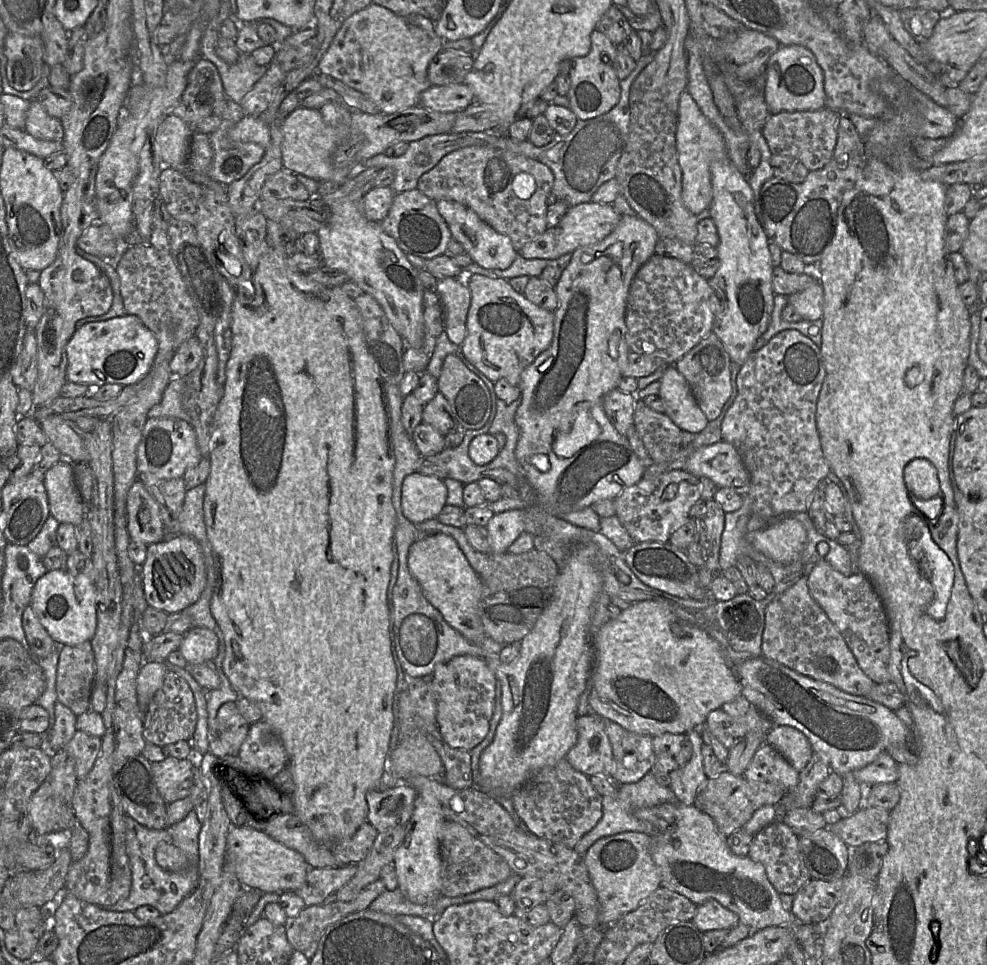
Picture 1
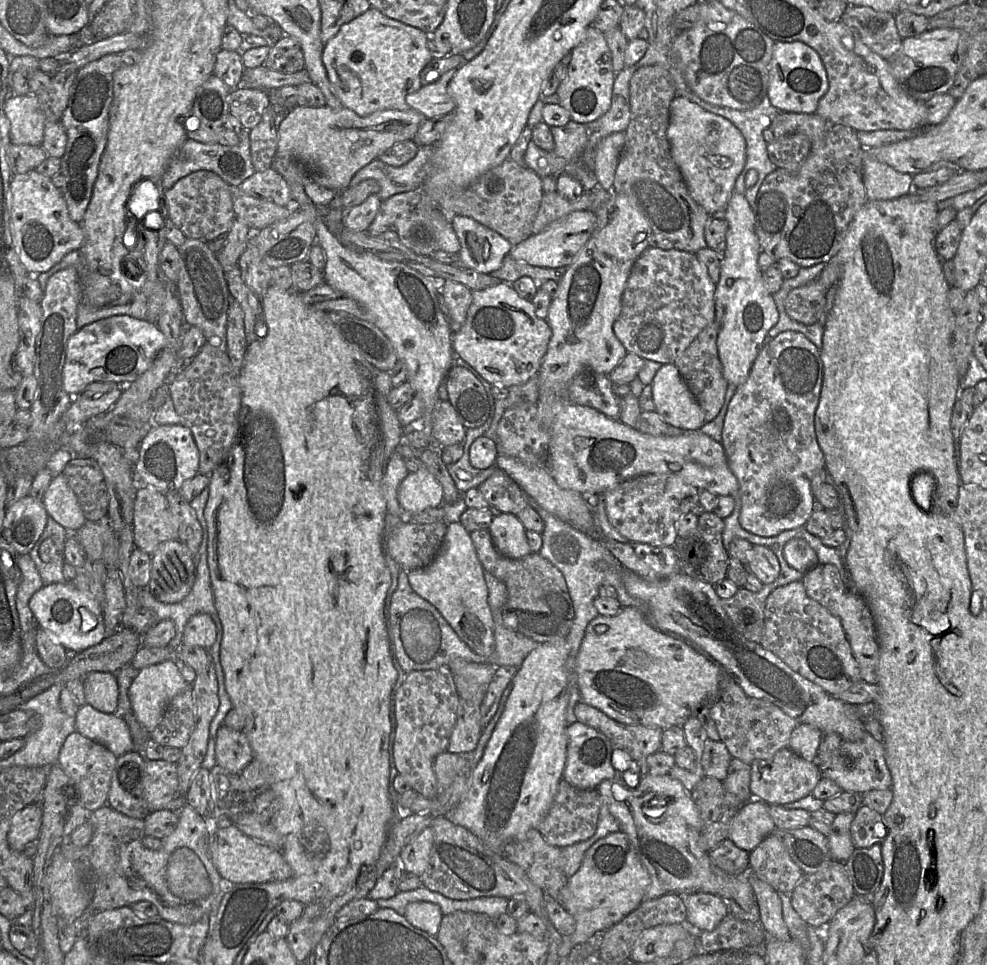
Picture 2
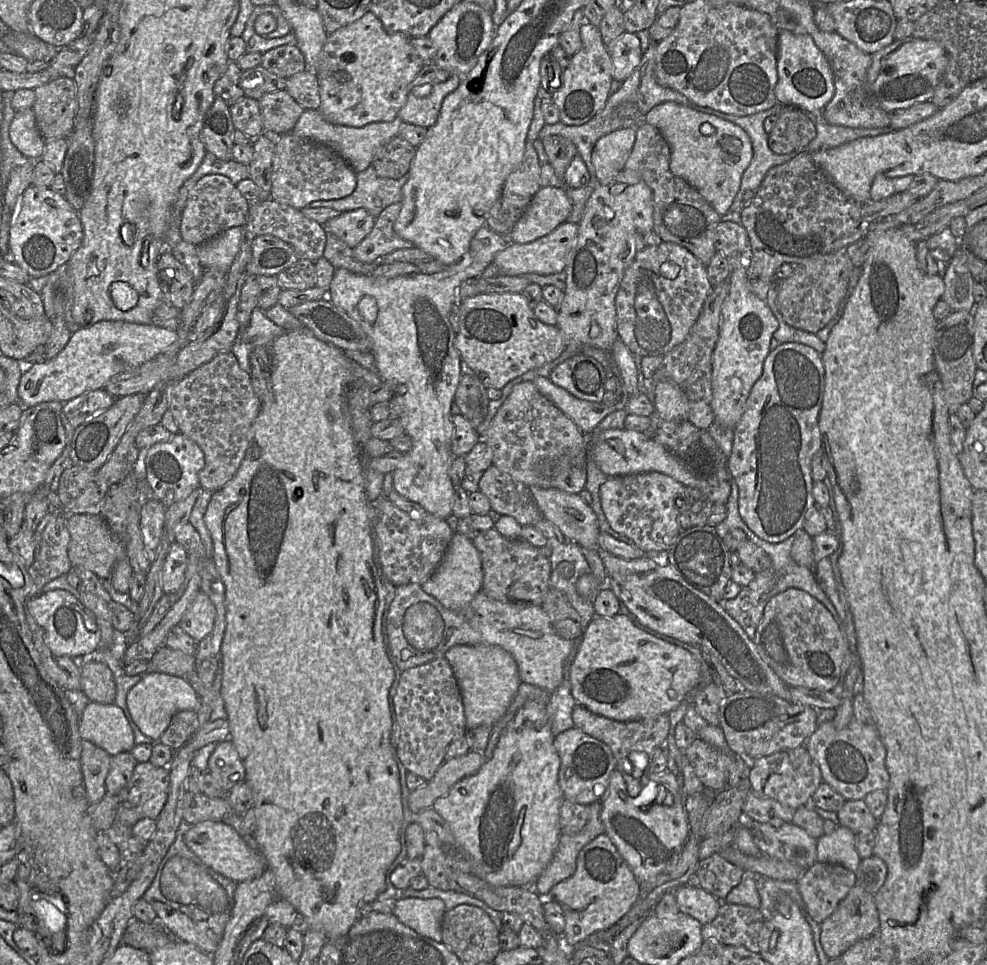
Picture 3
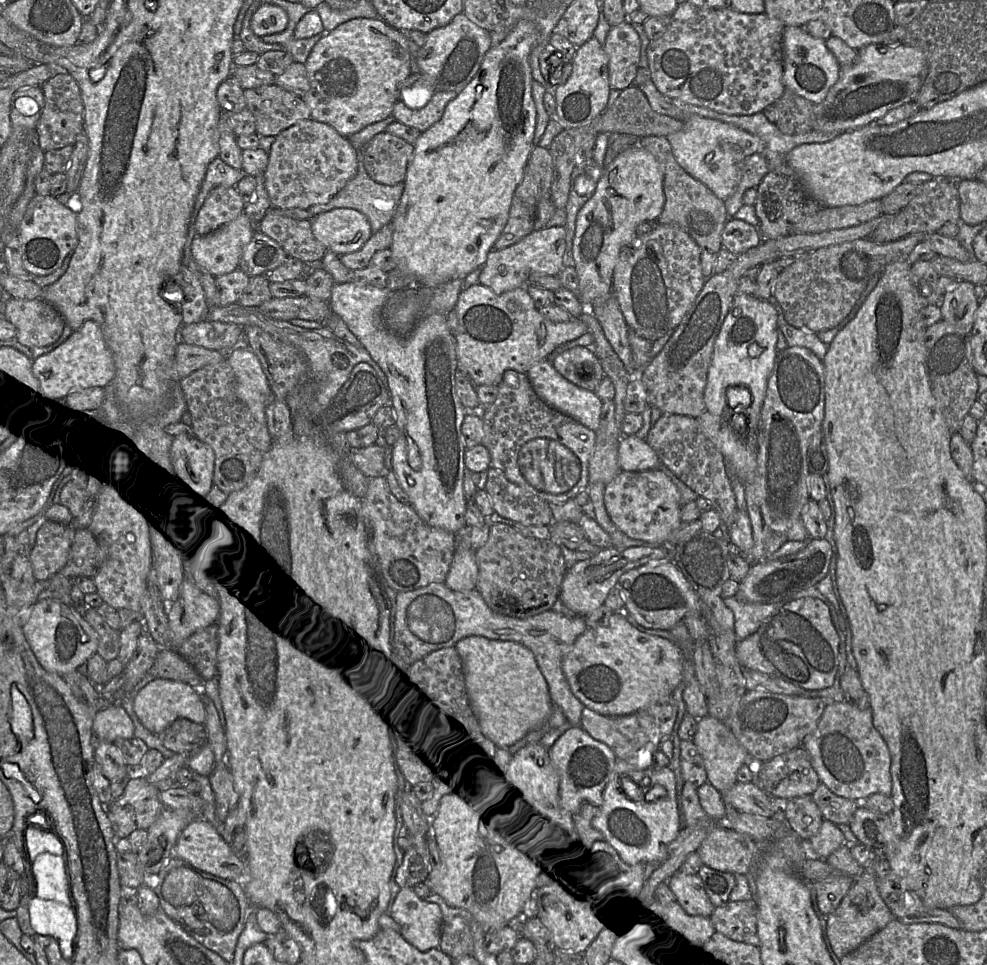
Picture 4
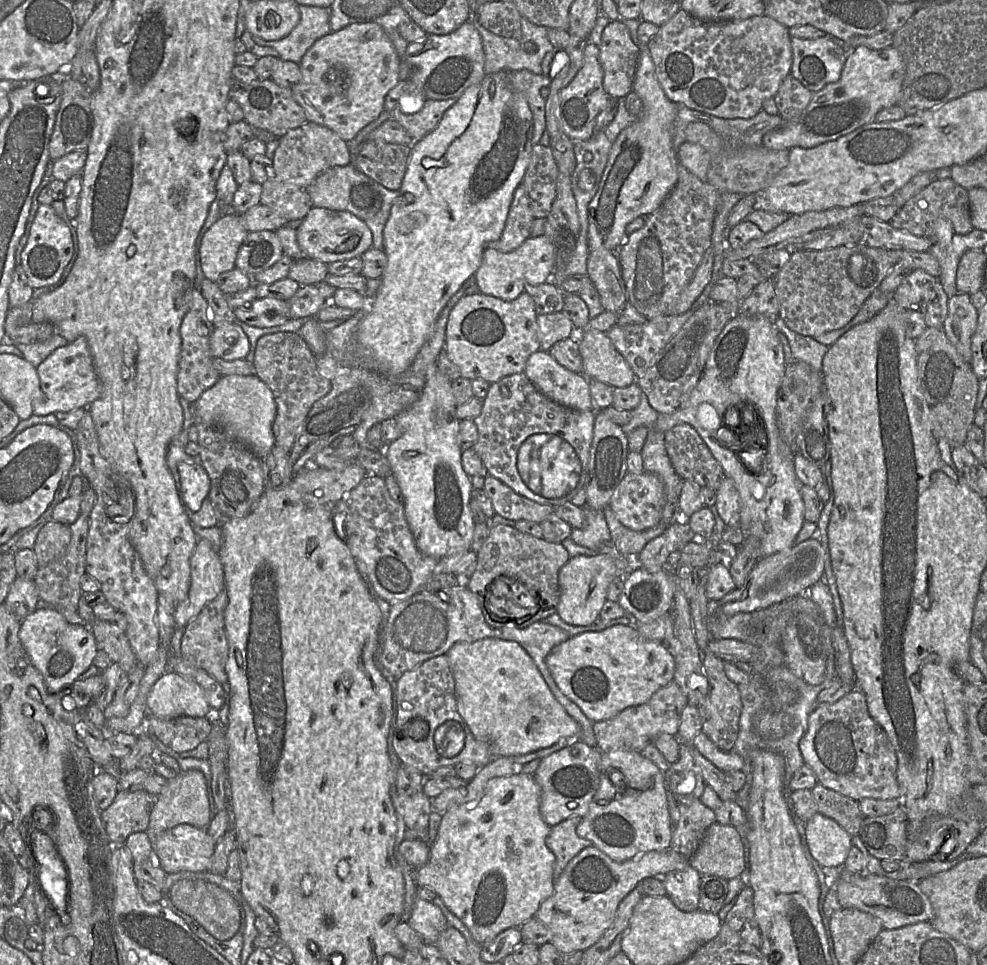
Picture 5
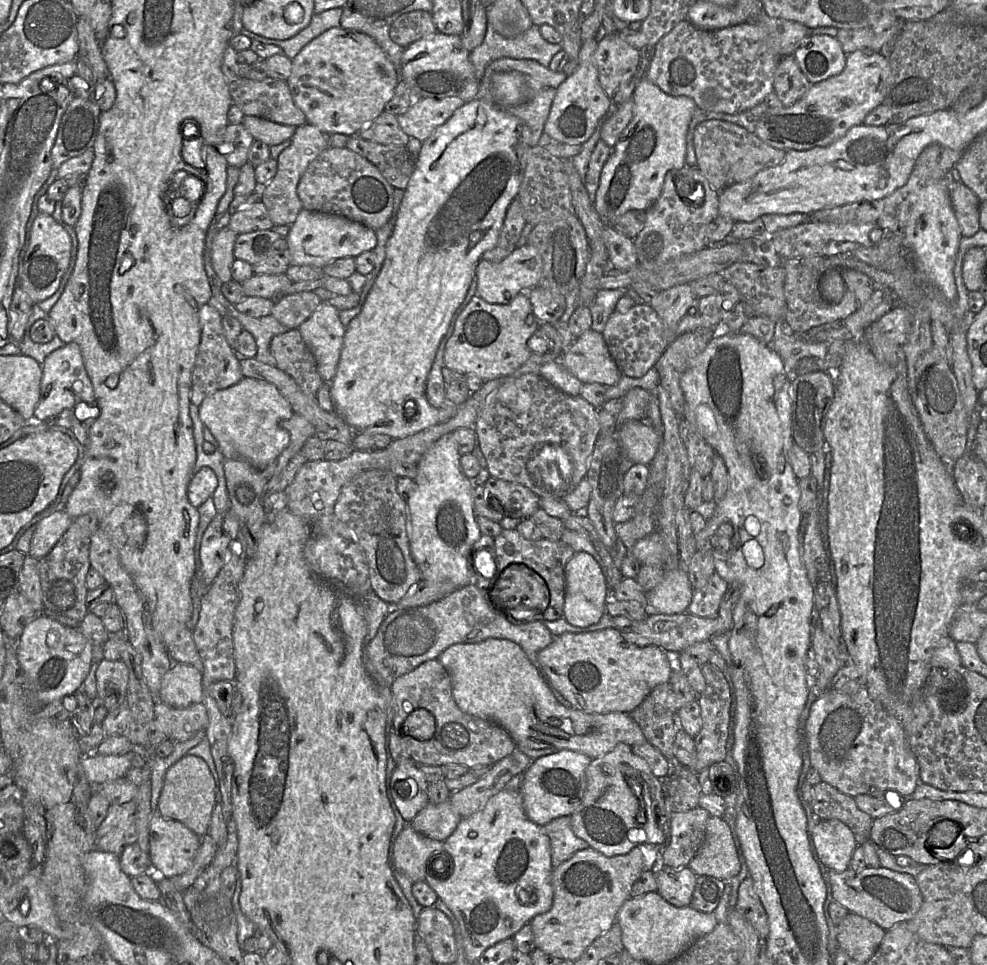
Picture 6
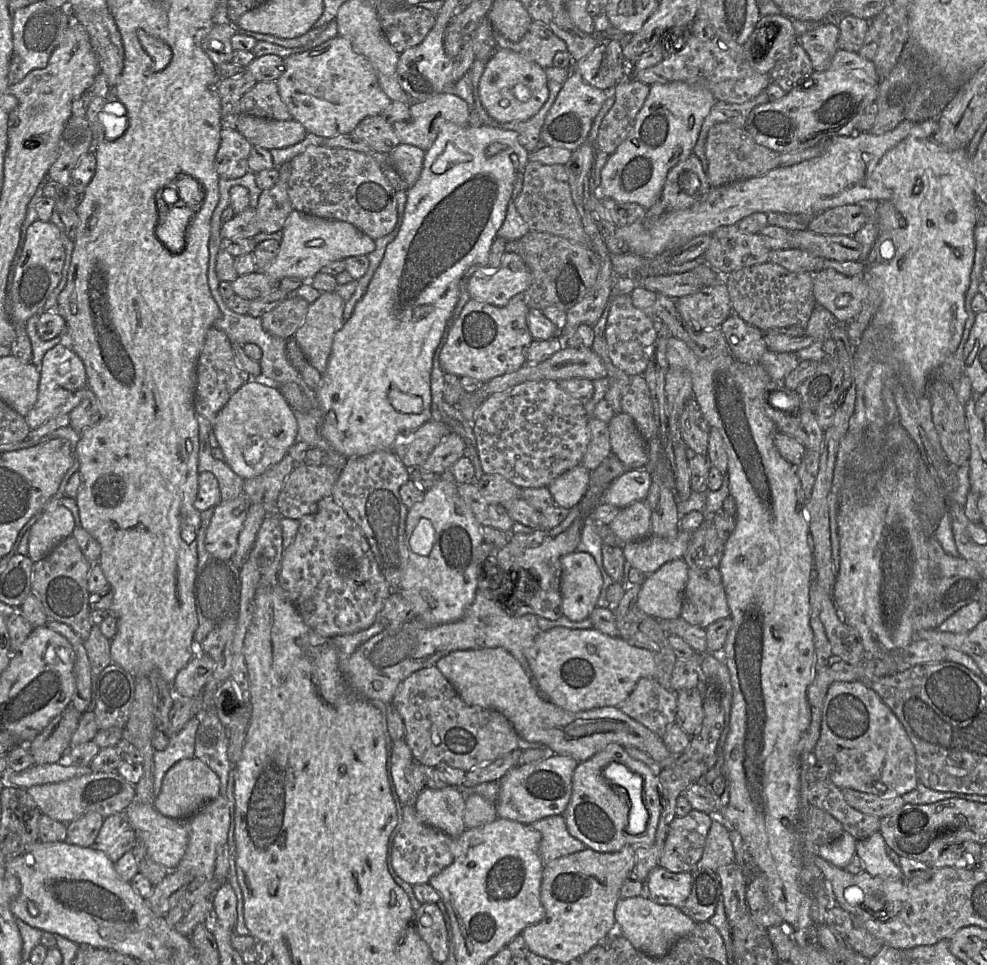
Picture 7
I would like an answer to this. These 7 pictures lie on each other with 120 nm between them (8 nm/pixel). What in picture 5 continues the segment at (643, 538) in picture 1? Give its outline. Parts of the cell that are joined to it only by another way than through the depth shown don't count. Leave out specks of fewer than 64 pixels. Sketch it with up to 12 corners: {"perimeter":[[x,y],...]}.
{"perimeter":[[627,473],[609,506],[635,531],[662,520],[664,484]]}

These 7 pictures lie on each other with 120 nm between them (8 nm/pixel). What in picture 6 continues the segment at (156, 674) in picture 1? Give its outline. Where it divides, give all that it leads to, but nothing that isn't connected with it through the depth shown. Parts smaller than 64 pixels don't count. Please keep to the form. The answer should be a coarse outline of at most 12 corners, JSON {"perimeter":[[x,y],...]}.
{"perimeter":[[172,662],[157,702],[185,708],[202,701],[203,673]]}

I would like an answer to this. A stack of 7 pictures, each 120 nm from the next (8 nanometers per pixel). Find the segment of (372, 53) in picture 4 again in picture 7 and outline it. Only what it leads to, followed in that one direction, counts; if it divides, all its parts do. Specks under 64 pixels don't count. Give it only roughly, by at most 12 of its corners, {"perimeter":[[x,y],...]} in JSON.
{"perimeter":[[337,35],[284,58],[292,118],[349,134],[392,102],[369,60]]}

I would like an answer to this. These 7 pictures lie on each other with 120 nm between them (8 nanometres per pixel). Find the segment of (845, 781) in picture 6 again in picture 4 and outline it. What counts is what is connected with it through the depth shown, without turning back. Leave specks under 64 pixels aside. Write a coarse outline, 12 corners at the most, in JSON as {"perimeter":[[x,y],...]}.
{"perimeter":[[829,701],[805,738],[820,782],[858,803],[891,795],[870,707]]}

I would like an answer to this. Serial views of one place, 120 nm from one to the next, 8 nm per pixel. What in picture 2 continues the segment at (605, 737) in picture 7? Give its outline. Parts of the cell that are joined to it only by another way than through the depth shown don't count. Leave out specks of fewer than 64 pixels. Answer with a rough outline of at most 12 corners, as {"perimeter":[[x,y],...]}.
{"perimeter":[[461,658],[447,666],[459,698],[480,706],[496,667]]}

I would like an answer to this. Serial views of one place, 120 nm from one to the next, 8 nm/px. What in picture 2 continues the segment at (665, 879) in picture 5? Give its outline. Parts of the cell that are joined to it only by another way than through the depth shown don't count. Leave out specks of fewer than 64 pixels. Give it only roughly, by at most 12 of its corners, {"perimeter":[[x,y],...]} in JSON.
{"perimeter":[[697,892],[681,896],[686,924],[712,931],[730,913],[726,900]]}

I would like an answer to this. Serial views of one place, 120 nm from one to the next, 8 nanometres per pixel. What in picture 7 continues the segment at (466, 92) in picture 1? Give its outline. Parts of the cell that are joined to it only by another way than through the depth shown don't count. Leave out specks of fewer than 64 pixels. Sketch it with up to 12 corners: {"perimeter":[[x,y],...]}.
{"perimeter":[[451,91],[414,101],[395,122],[401,144],[427,151],[445,124],[469,125]]}

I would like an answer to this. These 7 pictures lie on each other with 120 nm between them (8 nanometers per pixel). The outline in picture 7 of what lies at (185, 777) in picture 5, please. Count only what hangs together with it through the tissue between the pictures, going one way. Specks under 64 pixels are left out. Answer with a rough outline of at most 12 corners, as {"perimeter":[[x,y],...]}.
{"perimeter":[[182,759],[165,774],[153,805],[185,821],[220,795],[218,775]]}

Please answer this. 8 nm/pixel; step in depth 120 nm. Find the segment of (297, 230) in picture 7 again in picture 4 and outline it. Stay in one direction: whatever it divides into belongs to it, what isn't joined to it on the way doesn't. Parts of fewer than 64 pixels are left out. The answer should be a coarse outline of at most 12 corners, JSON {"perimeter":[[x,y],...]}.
{"perimeter":[[348,208],[313,216],[315,238],[338,256],[372,235]]}

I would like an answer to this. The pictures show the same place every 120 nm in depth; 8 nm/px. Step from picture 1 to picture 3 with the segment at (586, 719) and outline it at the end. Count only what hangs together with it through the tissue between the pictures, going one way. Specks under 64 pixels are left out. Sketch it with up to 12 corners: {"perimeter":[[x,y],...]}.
{"perimeter":[[576,727],[553,744],[564,798],[600,802],[610,748]]}

